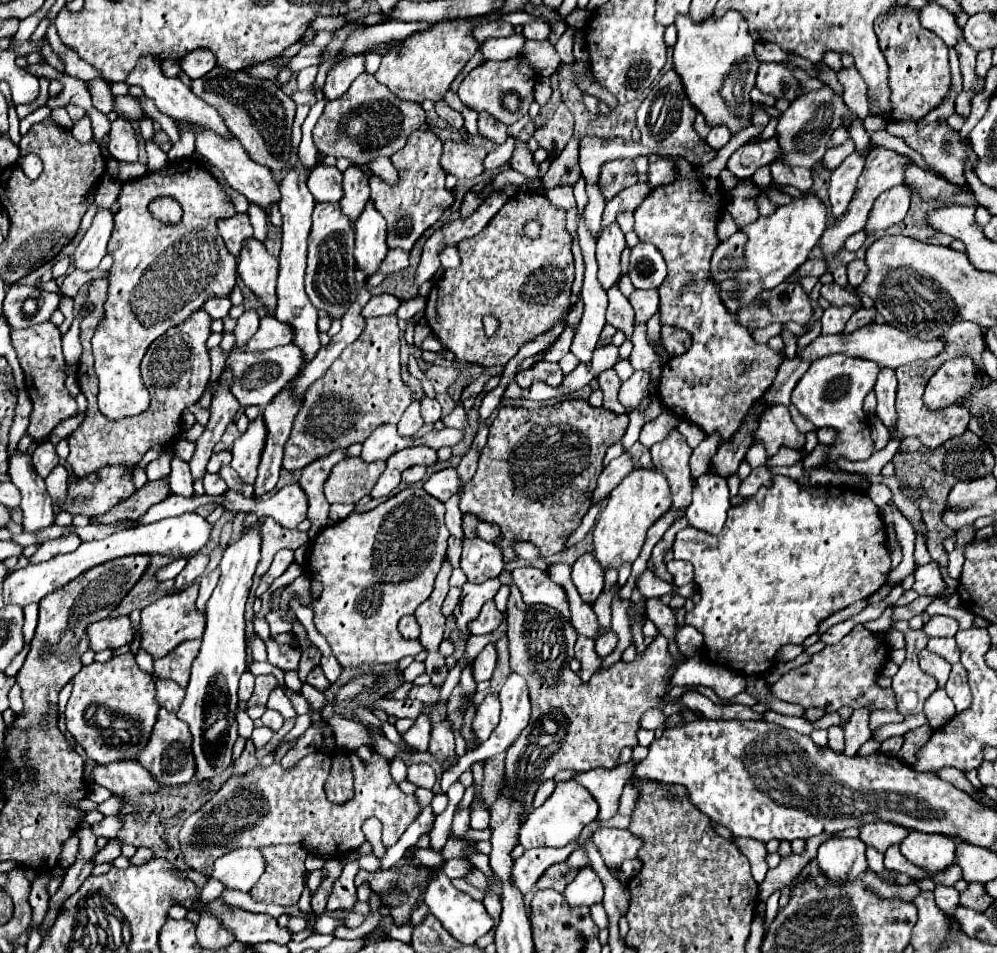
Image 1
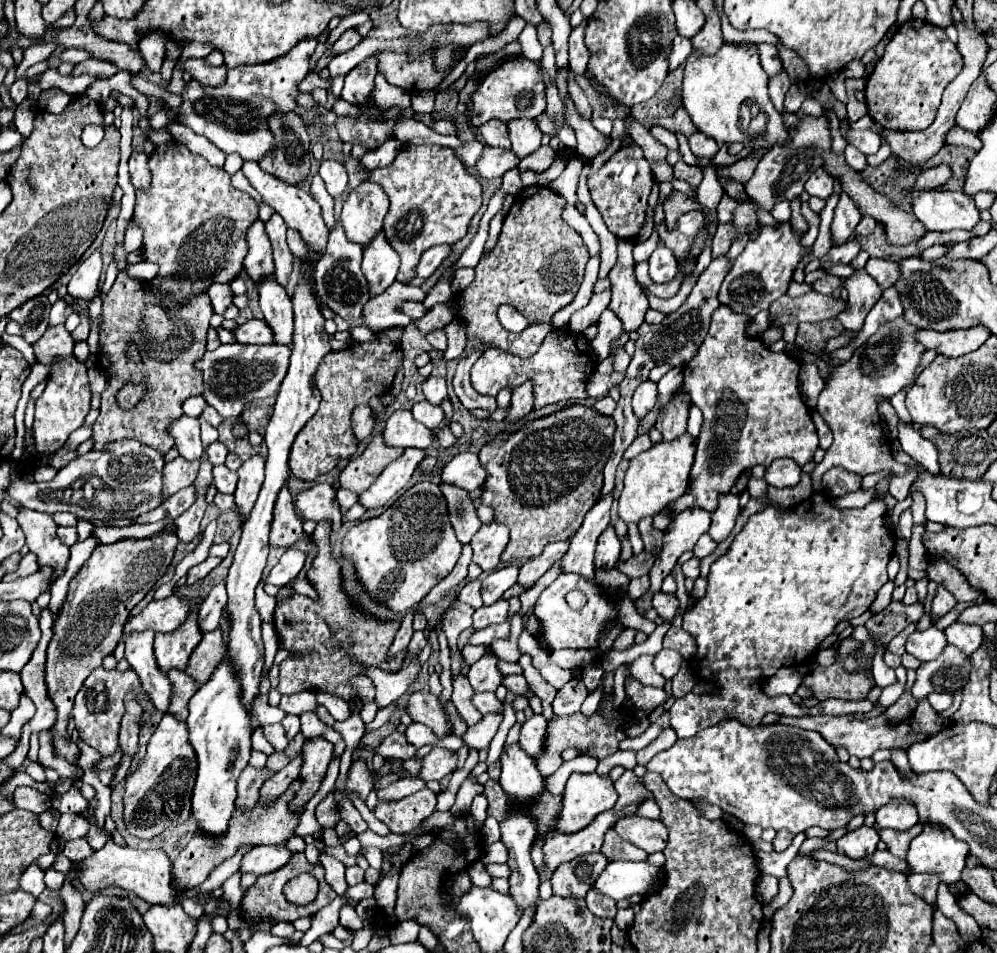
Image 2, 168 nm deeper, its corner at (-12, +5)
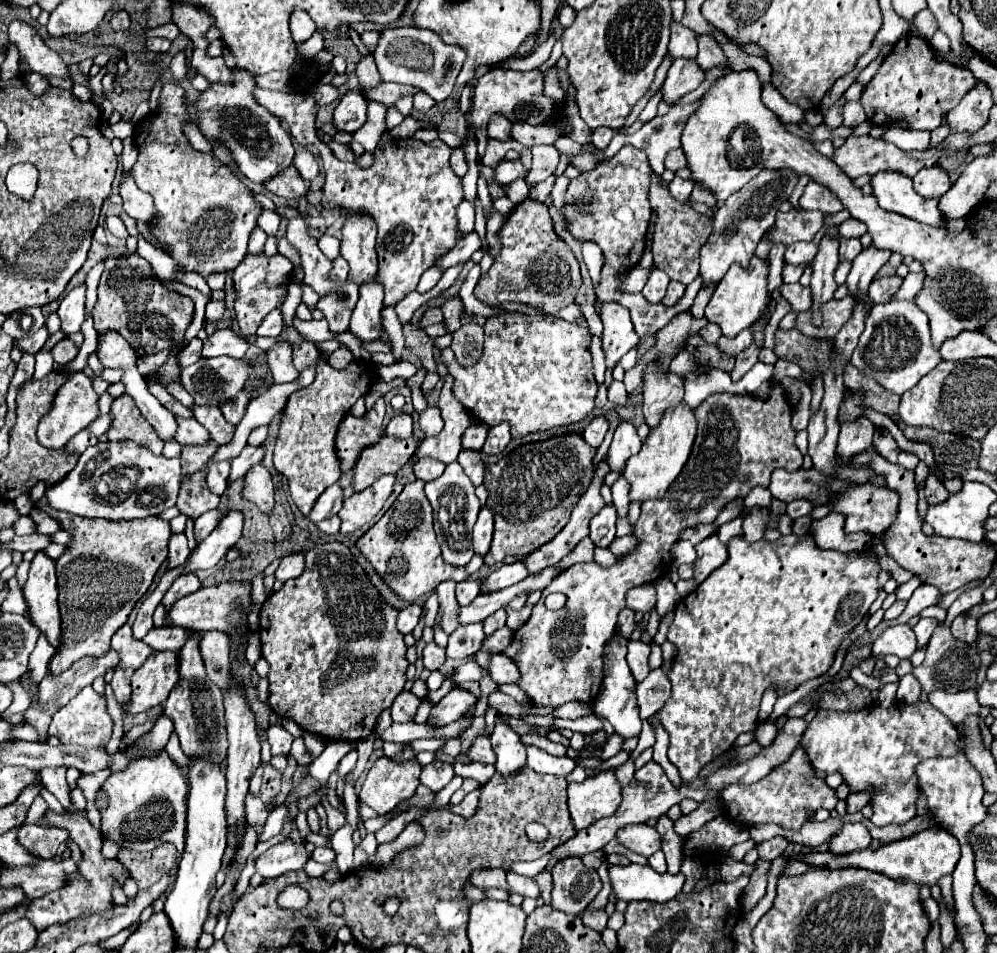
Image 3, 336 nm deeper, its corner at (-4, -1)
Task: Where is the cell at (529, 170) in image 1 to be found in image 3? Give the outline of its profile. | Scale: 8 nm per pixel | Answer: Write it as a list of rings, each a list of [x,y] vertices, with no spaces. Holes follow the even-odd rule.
[[[493,114],[489,122],[489,138],[497,140],[511,140],[511,122],[503,114]]]

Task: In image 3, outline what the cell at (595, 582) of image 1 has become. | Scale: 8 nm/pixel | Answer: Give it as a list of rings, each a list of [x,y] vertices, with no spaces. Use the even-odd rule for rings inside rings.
[[[605,504],[591,520],[591,540],[595,546],[607,548],[611,540],[615,538],[615,520],[617,520],[617,508],[615,504]]]

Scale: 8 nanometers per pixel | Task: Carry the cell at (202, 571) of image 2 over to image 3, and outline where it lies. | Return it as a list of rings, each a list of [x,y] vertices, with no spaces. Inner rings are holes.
[[[183,574],[183,576],[177,576],[177,578],[175,578],[175,582],[171,584],[171,588],[165,592],[165,596],[163,596],[163,600],[161,600],[161,604],[165,606],[167,624],[171,624],[171,622],[169,622],[169,610],[171,610],[171,606],[173,606],[179,598],[183,598],[183,596],[187,596],[187,594],[193,594],[193,592],[197,592],[199,588],[201,588],[201,584],[199,584],[199,580],[197,580],[195,574]]]

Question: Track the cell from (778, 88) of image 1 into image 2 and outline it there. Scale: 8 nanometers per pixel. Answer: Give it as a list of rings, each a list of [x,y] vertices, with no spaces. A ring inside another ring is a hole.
[[[759,44],[759,52],[761,52],[761,66],[769,74],[769,78],[773,78],[779,72],[783,72],[783,64],[781,64],[781,58],[779,58],[775,46]]]

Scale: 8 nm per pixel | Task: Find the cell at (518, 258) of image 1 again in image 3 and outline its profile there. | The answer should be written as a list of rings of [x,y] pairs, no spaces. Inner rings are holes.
[[[527,198],[515,206],[499,236],[503,238],[503,248],[491,270],[479,280],[475,288],[475,296],[479,300],[489,306],[513,300],[535,306],[541,312],[559,312],[575,300],[575,294],[581,286],[579,262],[575,260],[569,246],[553,232],[545,204]]]

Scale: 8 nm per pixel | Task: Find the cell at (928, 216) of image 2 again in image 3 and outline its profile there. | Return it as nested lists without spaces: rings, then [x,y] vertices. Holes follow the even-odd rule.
[[[883,172],[871,176],[873,196],[877,198],[883,210],[907,216],[911,220],[929,224],[929,226],[943,226],[941,210],[937,208],[935,198],[927,200],[913,190],[913,180],[899,172]]]

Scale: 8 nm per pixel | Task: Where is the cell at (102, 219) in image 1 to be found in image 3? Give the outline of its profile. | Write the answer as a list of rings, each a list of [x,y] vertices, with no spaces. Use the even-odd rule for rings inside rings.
[[[85,284],[73,288],[59,304],[59,318],[61,318],[61,332],[67,336],[81,330],[81,324],[85,320]]]

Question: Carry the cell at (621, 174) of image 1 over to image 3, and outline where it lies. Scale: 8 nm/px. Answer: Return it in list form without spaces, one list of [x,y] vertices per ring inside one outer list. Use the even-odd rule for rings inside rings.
[[[627,144],[611,160],[597,164],[593,170],[583,172],[579,178],[573,178],[569,182],[567,196],[565,196],[565,204],[571,210],[561,210],[565,228],[575,240],[579,240],[579,242],[591,240],[603,250],[601,282],[595,286],[597,300],[599,302],[617,302],[617,304],[623,304],[625,308],[629,308],[635,332],[639,336],[659,332],[677,314],[690,309],[701,290],[701,278],[697,278],[686,286],[683,298],[671,307],[662,303],[649,304],[641,293],[619,292],[623,282],[621,282],[621,278],[617,278],[617,274],[629,272],[631,268],[635,268],[645,252],[645,234],[647,234],[649,218],[651,218],[651,204],[647,198],[649,182],[651,182],[651,166],[649,166],[647,154],[643,150],[637,150],[631,144]]]

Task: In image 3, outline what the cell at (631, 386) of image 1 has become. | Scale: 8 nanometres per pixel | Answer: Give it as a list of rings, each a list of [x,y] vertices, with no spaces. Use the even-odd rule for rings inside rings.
[[[621,422],[615,430],[613,442],[607,452],[607,464],[611,472],[623,472],[627,458],[635,456],[641,448],[641,438],[637,436],[637,428],[631,422]]]

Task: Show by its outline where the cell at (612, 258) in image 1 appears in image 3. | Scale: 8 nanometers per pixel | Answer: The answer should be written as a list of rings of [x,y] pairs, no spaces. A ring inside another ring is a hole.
[[[613,302],[603,304],[601,320],[605,326],[605,330],[603,330],[603,354],[605,354],[607,368],[613,370],[613,366],[621,360],[621,356],[627,354],[639,342],[639,336],[633,330],[629,310],[619,306],[619,304],[613,304]]]

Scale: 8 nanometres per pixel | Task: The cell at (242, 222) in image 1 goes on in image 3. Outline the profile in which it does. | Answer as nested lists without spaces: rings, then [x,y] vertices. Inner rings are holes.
[[[247,254],[247,258],[243,258],[243,262],[233,270],[233,282],[235,282],[235,292],[237,292],[235,320],[239,322],[239,330],[243,336],[255,334],[255,330],[259,328],[263,318],[271,310],[275,310],[283,304],[285,292],[283,292],[281,284],[289,284],[291,270],[293,270],[293,264],[287,258],[283,258],[283,256],[269,258],[265,254],[257,254],[257,256]]]

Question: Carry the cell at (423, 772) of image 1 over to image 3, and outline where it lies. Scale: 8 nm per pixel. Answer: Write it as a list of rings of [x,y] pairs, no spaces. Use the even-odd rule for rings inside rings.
[[[433,760],[431,764],[423,766],[421,770],[421,784],[425,784],[427,788],[431,788],[433,792],[439,792],[441,788],[445,788],[451,778],[453,778],[453,766],[441,760]]]

